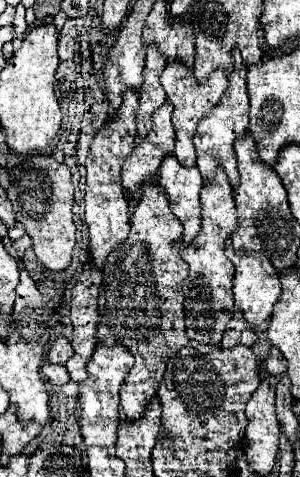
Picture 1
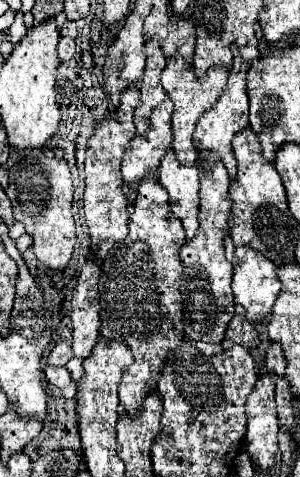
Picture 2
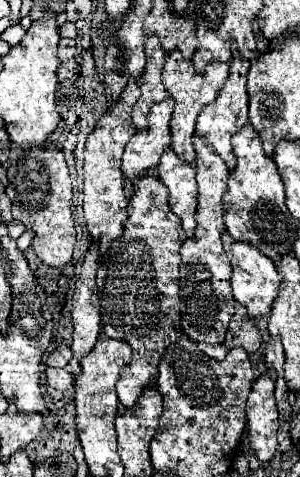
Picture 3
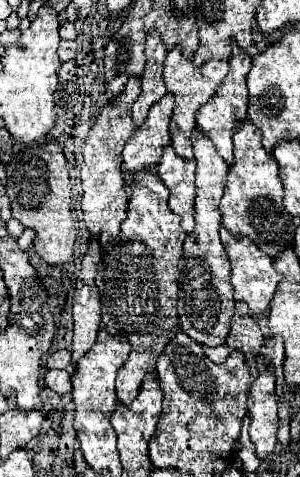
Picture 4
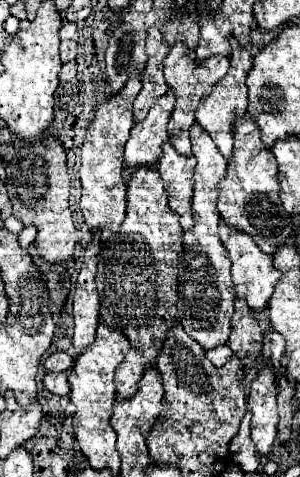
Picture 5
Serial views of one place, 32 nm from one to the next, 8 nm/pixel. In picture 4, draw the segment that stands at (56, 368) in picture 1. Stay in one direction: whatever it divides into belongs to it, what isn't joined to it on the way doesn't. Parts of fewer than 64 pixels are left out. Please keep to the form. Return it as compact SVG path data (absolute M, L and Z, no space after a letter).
M48 370L44 382L48 388L52 388L60 394L66 394L72 390L72 380L70 380L70 374L66 370Z

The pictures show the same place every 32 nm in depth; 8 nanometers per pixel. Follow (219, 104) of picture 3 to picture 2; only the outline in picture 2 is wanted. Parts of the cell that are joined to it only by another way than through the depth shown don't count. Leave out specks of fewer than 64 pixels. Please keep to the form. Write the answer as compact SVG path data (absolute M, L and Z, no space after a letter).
M236 52L234 56L234 64L230 70L230 78L228 84L220 96L220 100L202 114L202 118L196 124L196 132L194 132L194 144L198 148L198 168L202 172L208 172L210 162L204 158L202 150L210 150L214 152L226 166L230 180L236 180L236 158L234 158L234 150L232 150L232 138L236 134L240 134L244 128L248 128L248 94L246 94L246 72L248 72L248 62L242 60L240 52Z

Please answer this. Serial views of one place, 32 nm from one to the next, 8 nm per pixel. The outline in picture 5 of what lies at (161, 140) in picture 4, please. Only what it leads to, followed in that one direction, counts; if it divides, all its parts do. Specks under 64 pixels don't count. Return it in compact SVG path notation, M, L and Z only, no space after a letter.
M168 90L150 108L148 116L132 128L124 148L124 164L128 168L152 166L162 154L162 144L168 142L168 120L174 110L174 92Z

